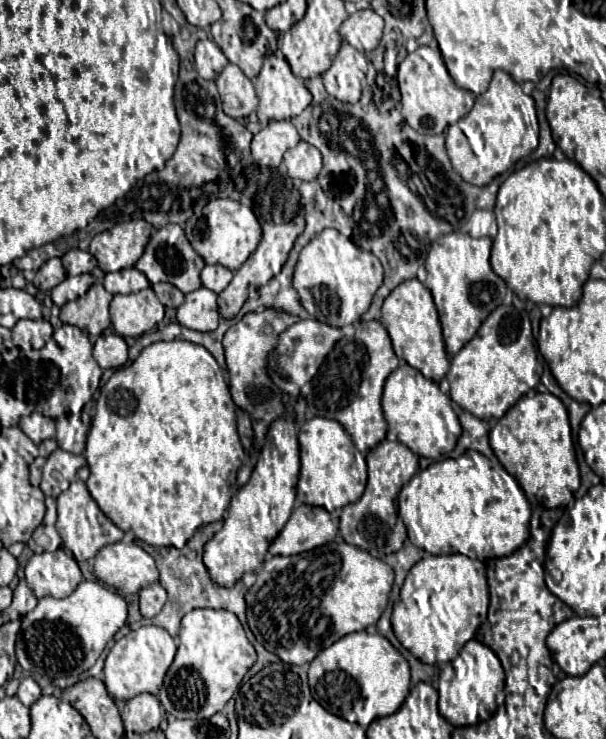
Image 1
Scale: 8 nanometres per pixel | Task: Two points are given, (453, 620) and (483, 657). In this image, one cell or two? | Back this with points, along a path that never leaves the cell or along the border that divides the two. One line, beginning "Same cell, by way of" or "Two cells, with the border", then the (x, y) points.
Two cells, with the border (441, 665), (452, 662), (452, 660), (455, 660), (458, 657), (458, 654), (462, 651), (462, 648), (464, 648), (464, 646), (470, 640), (475, 638)

